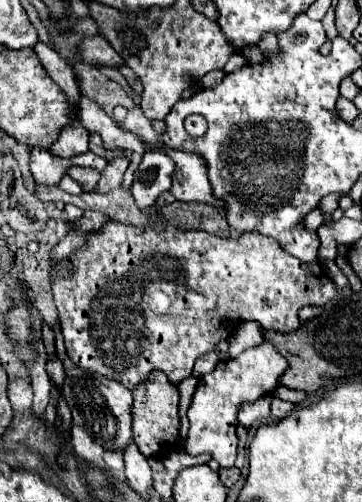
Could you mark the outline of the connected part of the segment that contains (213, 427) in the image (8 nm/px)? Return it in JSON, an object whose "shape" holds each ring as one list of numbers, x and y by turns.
{"shape":[[270,341,260,343,258,347,250,347,242,351,236,359,220,361,212,373,204,375,198,381,192,405,188,409,190,429,188,437,184,439,184,451,188,455,210,455,222,467,232,467,236,459,236,413,246,401,262,399,270,395,284,371,288,369,288,361,276,350]]}

